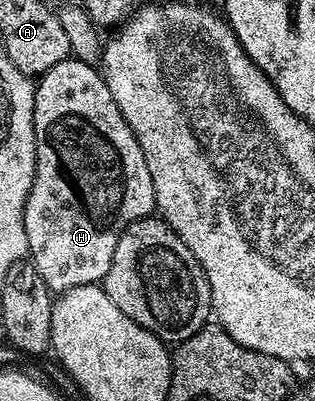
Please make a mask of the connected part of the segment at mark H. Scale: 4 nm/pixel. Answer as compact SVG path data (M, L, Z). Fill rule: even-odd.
M74 56L61 64L53 64L53 68L38 79L33 128L35 179L23 213L29 260L52 292L102 283L121 232L125 232L129 224L156 213L153 176L149 176L145 152L141 152L137 136L133 136L129 124L121 116L121 108L117 108L117 100L113 100L113 92L109 92L102 73Z

